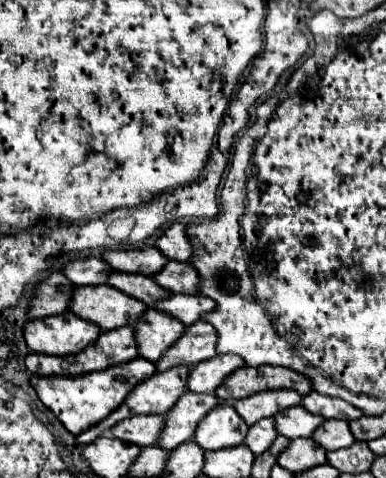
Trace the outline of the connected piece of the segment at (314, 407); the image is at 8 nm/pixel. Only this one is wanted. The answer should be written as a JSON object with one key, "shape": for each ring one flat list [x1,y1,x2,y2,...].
{"shape":[[311,392,307,396,303,396,301,406,313,414,319,414,323,418,337,418,337,420,357,420,363,416,363,410,351,406,349,402,341,400,341,398,329,398,323,396,319,392]]}

